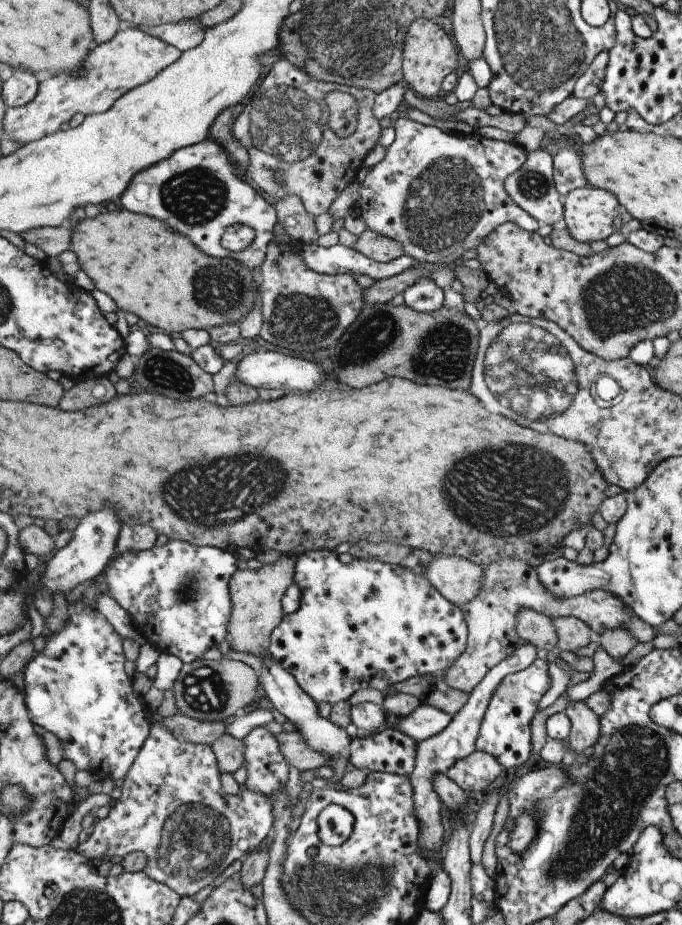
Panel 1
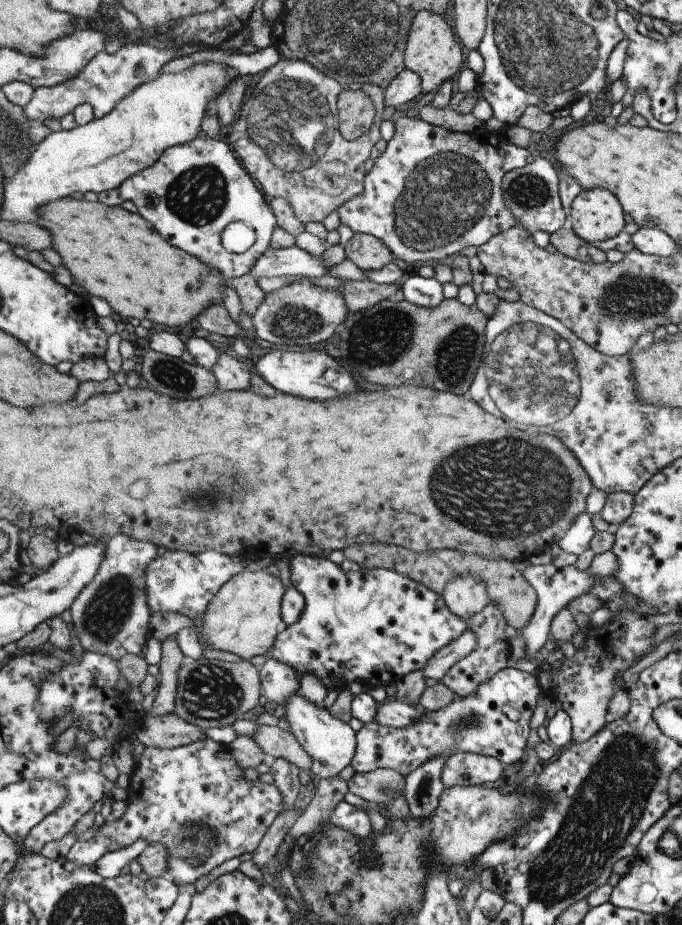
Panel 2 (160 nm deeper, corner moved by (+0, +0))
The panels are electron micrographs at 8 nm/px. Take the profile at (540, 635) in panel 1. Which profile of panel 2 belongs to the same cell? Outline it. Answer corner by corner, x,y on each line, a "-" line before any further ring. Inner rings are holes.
387,543
349,545
342,552
344,558
350,560
357,568
393,569
397,574
405,575
411,580
423,584
438,595
442,594
444,586
450,579
455,579
459,575
479,577
484,582
488,600
501,611
506,624
513,626
517,631
524,628
536,607
535,591
509,559
465,554
451,549
434,549
416,553

